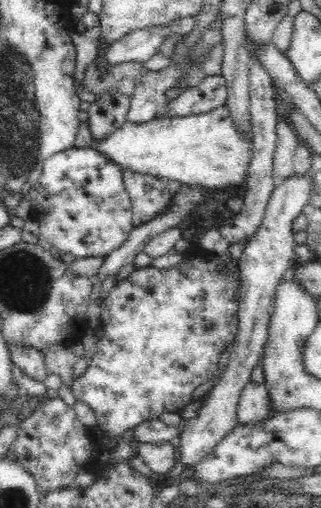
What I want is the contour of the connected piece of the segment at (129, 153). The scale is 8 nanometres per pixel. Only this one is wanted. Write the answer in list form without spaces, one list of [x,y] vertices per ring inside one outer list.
[[[225,103],[208,113],[154,118],[141,124],[126,122],[101,142],[92,141],[91,145],[123,170],[133,169],[136,173],[148,173],[163,181],[174,179],[183,185],[199,185],[236,194],[245,187],[253,156],[251,129],[248,133],[239,129]]]

